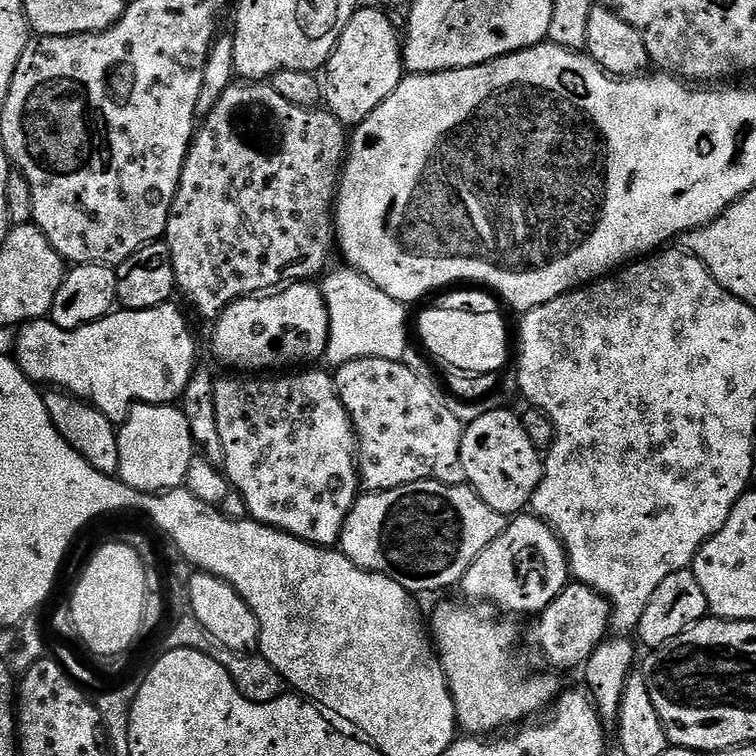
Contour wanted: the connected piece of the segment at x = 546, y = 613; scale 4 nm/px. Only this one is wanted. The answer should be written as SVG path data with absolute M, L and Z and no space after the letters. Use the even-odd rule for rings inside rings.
M579 582L569 583L568 587L539 613L536 633L532 640L540 651L540 656L556 668L576 668L587 664L590 654L609 635L612 622L612 605L590 586Z

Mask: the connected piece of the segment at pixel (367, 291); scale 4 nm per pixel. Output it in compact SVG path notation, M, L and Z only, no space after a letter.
M340 266L337 272L329 271L323 277L324 306L328 311L328 351L326 360L339 366L358 358L386 358L398 360L409 348L408 328L404 323L408 316L405 305L390 298L374 282L360 272Z

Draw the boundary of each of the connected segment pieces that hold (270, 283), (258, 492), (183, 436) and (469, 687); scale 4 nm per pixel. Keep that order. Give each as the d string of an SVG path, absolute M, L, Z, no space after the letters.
M233 82L226 90L226 94L218 98L214 110L210 110L210 114L203 117L195 136L192 137L192 145L188 147L188 157L182 166L180 185L170 206L170 218L166 222L166 230L162 237L174 262L174 278L179 295L182 294L188 299L189 306L198 315L205 316L208 322L215 321L216 317L222 315L236 300L245 300L248 296L257 294L268 294L289 284L308 282L316 278L312 276L319 277L325 271L324 263L327 262L328 255L334 252L336 189L340 187L340 173L344 167L348 142L349 137L346 135L344 125L340 124L338 118L334 118L331 112L321 110L319 107L294 106L294 102L286 102L286 98L278 95L271 83Z
M296 370L293 376L288 374L268 374L261 378L256 374L228 374L217 379L214 383L214 414L218 417L218 434L222 438L222 450L224 451L224 462L222 471L228 478L229 485L242 498L246 498L249 517L265 524L279 532L290 534L299 540L305 540L316 544L320 548L330 548L339 545L340 535L344 529L346 518L350 510L356 505L358 489L361 487L358 475L358 445L356 442L356 431L352 428L352 420L347 410L342 406L340 395L336 392L336 381L331 375L324 372L304 372L308 370Z
M175 403L134 404L128 417L119 425L119 479L139 492L155 494L181 487L188 479L188 471L198 449L190 434L190 422Z
M486 602L463 603L438 605L432 612L432 624L430 620L430 636L440 657L442 670L448 679L457 725L463 731L465 728L468 731L465 733L468 734L496 734L501 730L523 725L532 718L527 716L532 716L535 712L543 713L562 691L559 678L547 676L544 672L536 672L531 676L516 665L516 643L520 640L520 632L512 621L515 619L498 614L497 609Z

